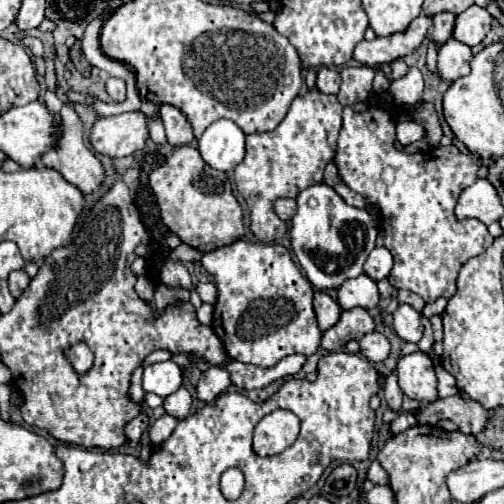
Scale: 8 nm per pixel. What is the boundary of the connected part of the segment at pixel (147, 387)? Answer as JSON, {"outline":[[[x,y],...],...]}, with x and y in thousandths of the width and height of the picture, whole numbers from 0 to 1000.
{"outline":[[[343,714],[300,722],[284,738],[284,774],[304,778],[319,790],[331,790],[335,782],[351,778],[359,758],[363,758],[359,730]]]}

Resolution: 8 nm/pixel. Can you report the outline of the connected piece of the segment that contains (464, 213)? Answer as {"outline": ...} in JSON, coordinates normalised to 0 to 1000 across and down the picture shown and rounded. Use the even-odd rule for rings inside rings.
{"outline":[[[946,353],[935,369],[927,369],[903,409],[903,429],[911,437],[942,433],[958,444],[986,440],[998,429],[998,409],[990,401],[990,389],[982,385],[982,373],[974,361]]]}

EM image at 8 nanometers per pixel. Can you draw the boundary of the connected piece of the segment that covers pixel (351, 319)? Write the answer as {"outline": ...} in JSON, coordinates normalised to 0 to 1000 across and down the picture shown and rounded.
{"outline":[[[704,611],[704,615],[681,619],[673,639],[661,651],[653,651],[649,659],[641,659],[637,690],[653,694],[653,698],[681,694],[692,675],[716,675],[720,663],[740,659],[740,655],[744,655],[744,639],[724,611]]]}

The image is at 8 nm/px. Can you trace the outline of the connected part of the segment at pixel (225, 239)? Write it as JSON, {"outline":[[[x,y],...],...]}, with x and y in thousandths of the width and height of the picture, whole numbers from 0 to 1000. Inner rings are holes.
{"outline":[[[359,290],[343,298],[343,306],[300,341],[296,365],[312,389],[323,444],[379,492],[419,500],[474,476],[486,464],[482,413],[462,389],[446,341],[407,325],[391,294]]]}

